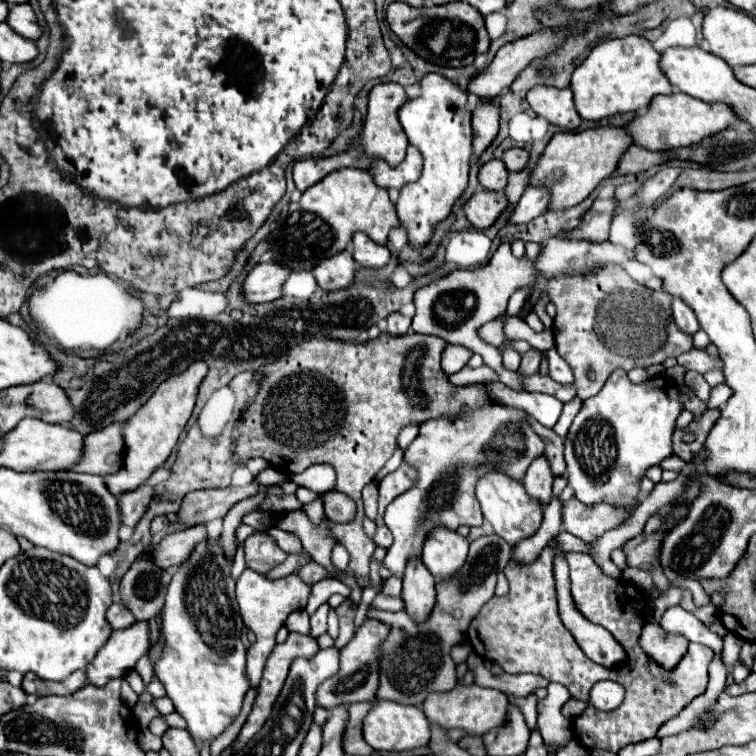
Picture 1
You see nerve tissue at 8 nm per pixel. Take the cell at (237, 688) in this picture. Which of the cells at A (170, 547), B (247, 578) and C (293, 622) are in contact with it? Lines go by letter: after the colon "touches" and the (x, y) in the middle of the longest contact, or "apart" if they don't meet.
A: touches (191, 553)
B: touches (237, 602)
C: apart

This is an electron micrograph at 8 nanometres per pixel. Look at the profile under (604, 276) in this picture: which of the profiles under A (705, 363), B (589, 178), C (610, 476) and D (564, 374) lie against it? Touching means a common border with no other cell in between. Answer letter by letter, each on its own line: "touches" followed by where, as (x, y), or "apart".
A: touches (684, 352)
B: apart
C: touches (604, 382)
D: touches (567, 364)

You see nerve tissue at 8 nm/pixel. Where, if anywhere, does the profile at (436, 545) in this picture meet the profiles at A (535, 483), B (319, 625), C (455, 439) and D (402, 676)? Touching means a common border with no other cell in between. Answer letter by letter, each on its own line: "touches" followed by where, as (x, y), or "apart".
A: apart
B: apart
C: touches (431, 532)
D: touches (459, 569)

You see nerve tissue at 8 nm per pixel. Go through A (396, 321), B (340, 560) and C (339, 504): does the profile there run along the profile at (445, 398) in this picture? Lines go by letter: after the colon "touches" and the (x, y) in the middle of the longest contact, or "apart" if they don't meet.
A: touches (395, 334)
B: touches (347, 552)
C: touches (355, 504)

